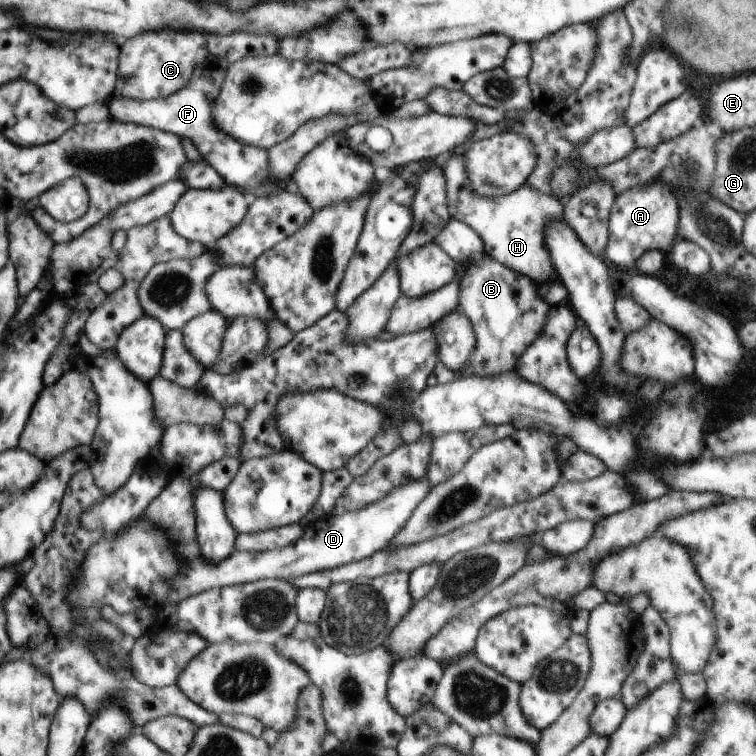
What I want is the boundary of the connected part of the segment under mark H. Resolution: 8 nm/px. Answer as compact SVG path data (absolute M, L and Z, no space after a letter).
M454 153L453 155L442 156L439 159L439 166L447 183L448 211L451 219L468 224L482 238L485 253L509 270L525 275L533 281L546 280L548 276L552 276L554 280L558 278L555 274L555 267L552 265L550 256L543 244L543 231L550 221L563 216L562 202L558 201L552 194L546 195L539 192L535 187L530 187L528 182L521 189L503 196L485 197L484 195L478 195L471 185L464 154L456 155Z

